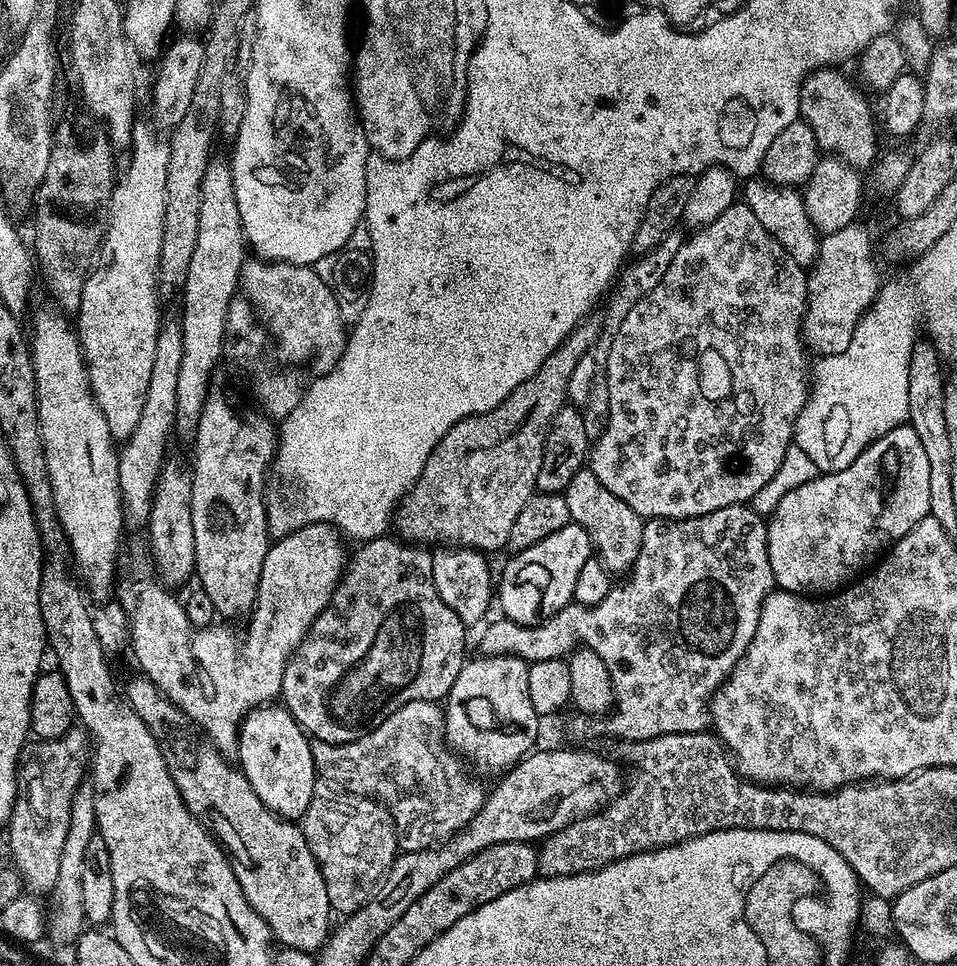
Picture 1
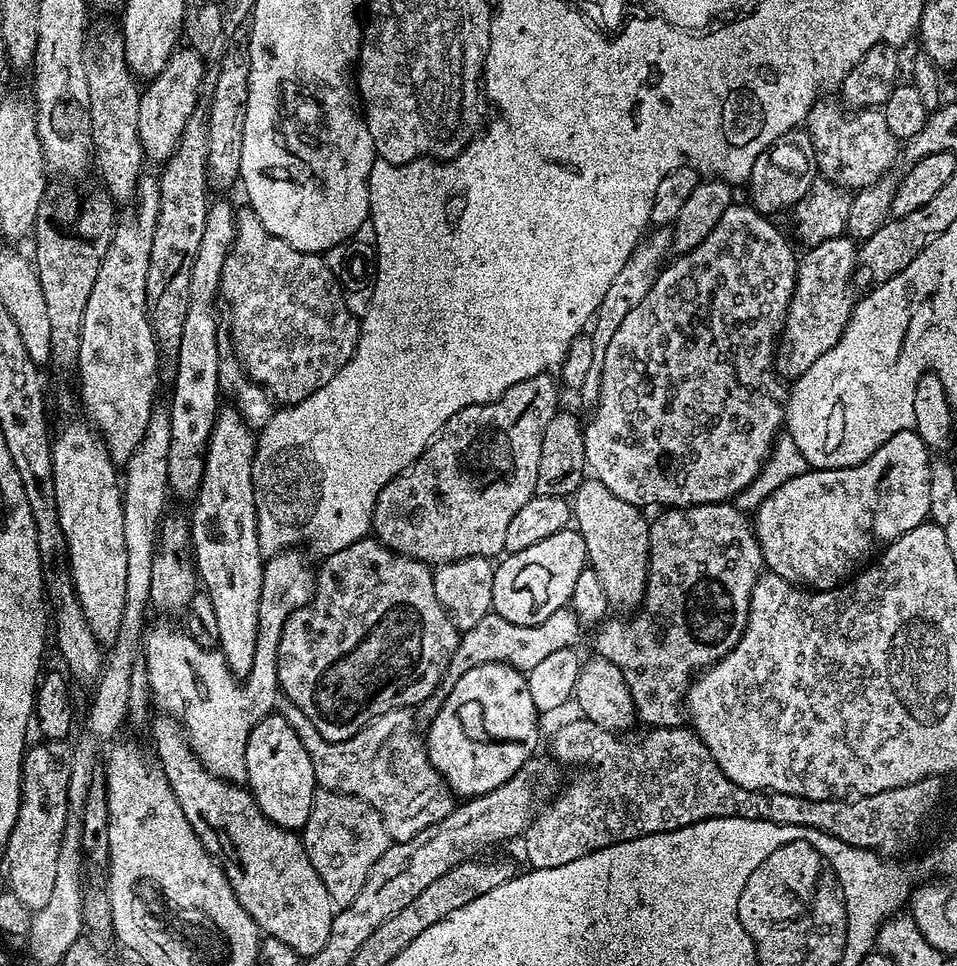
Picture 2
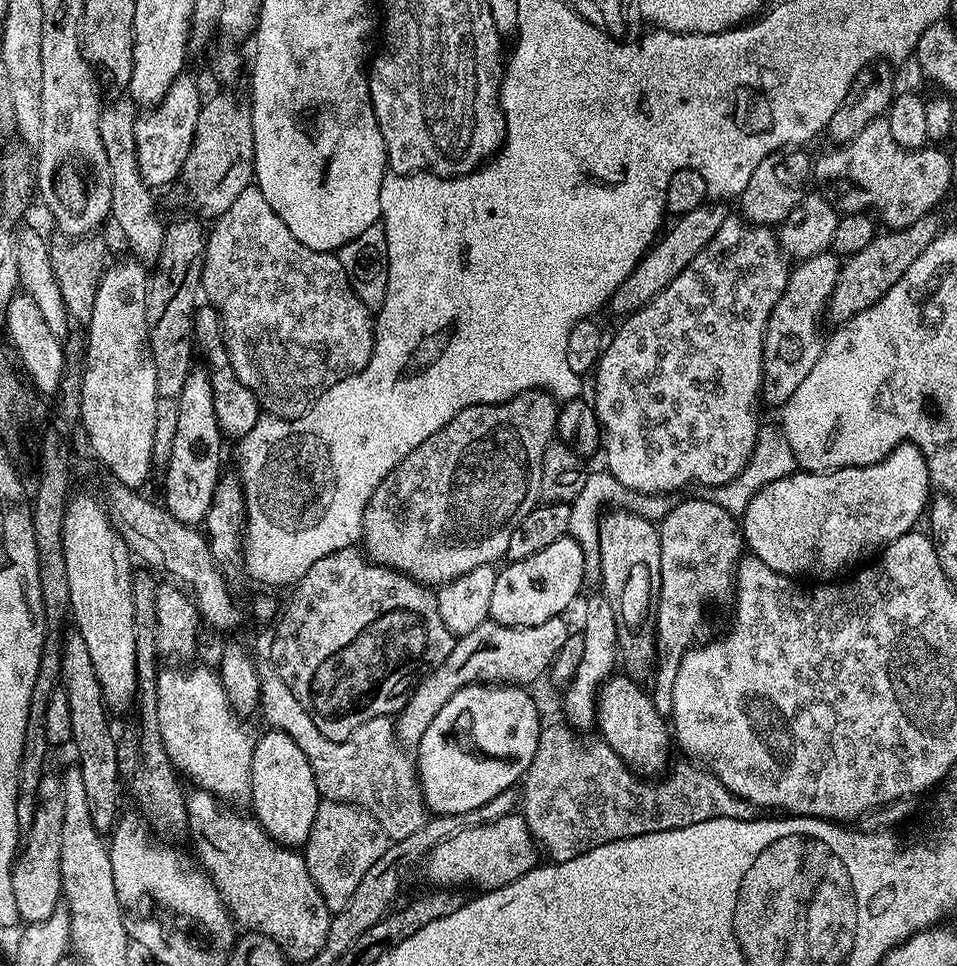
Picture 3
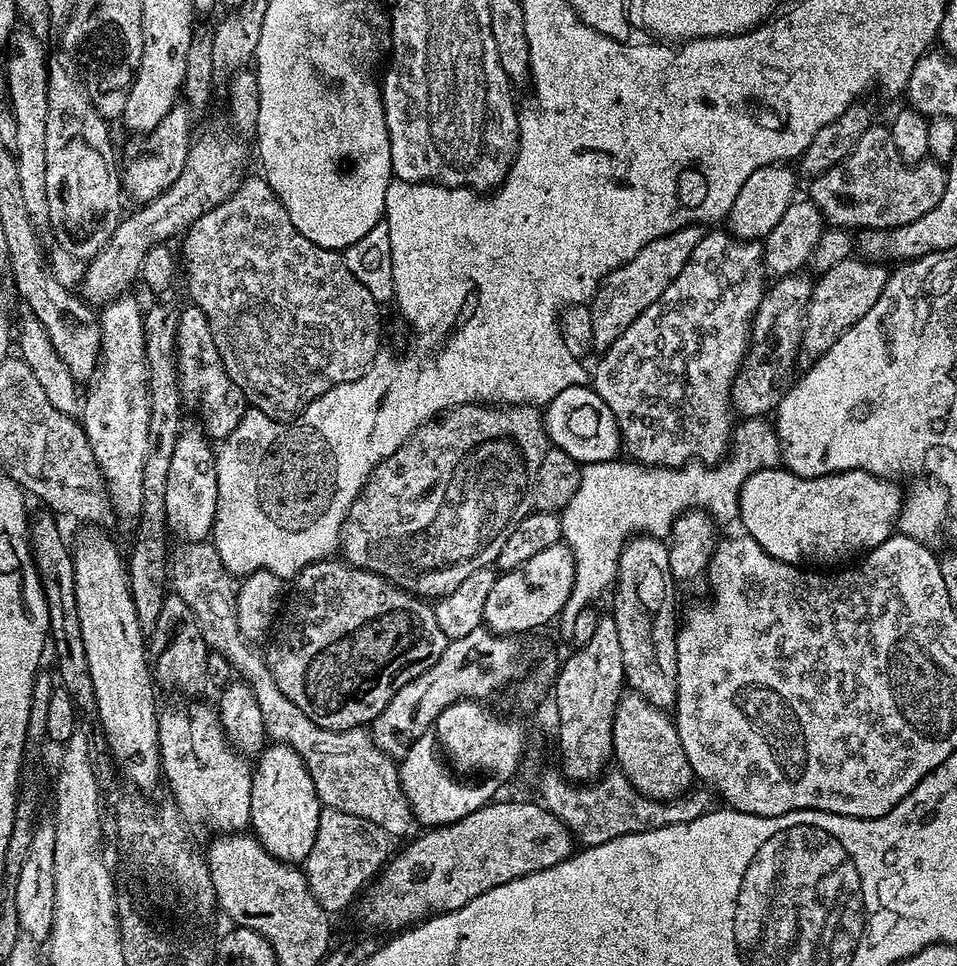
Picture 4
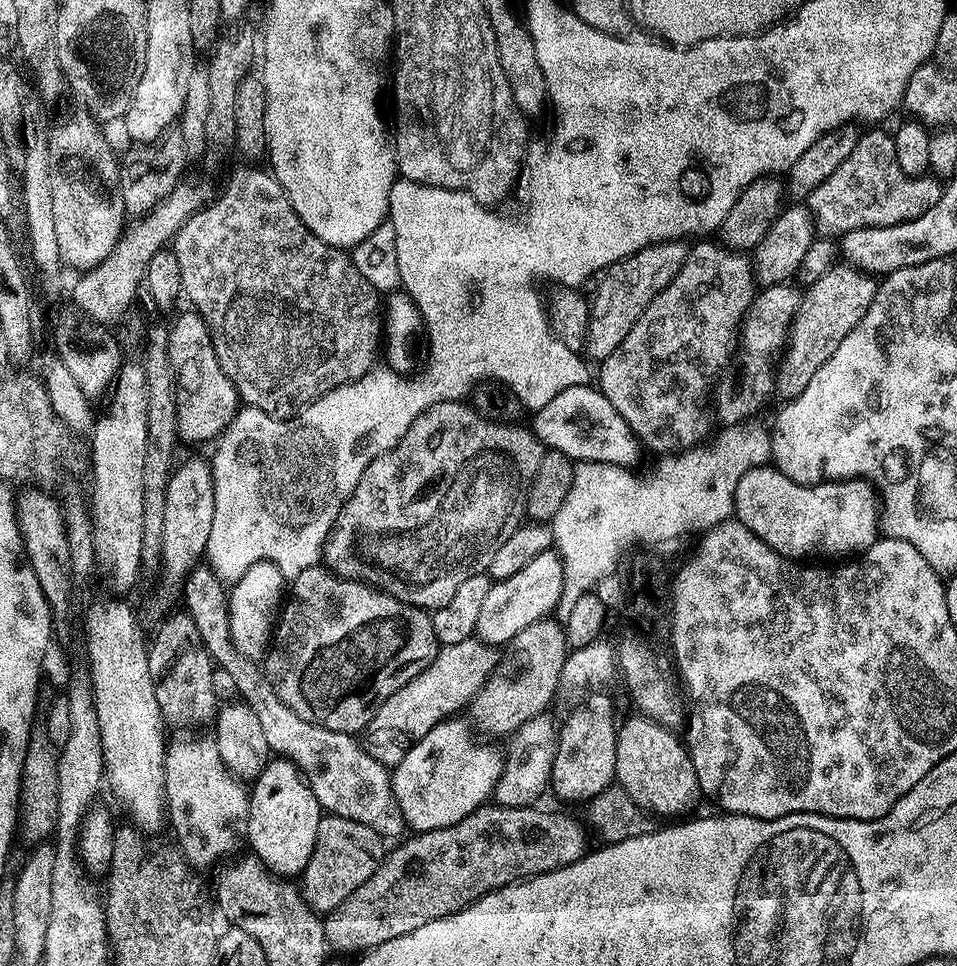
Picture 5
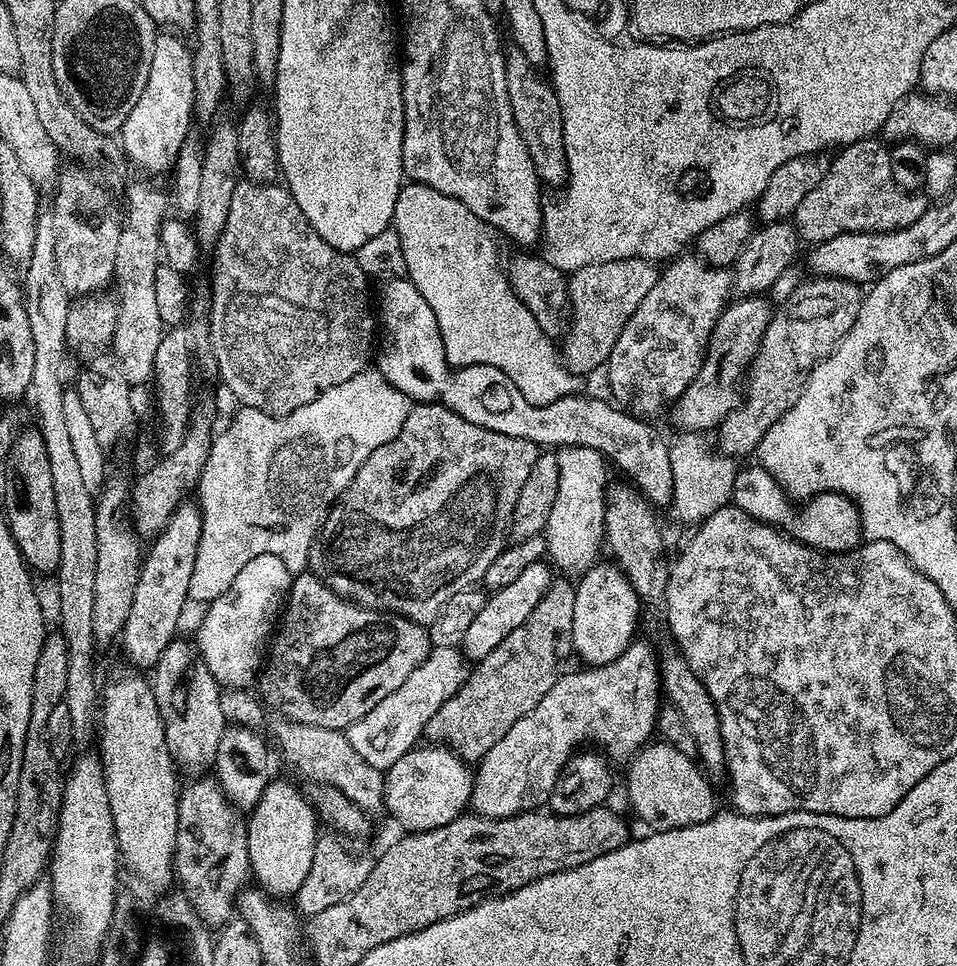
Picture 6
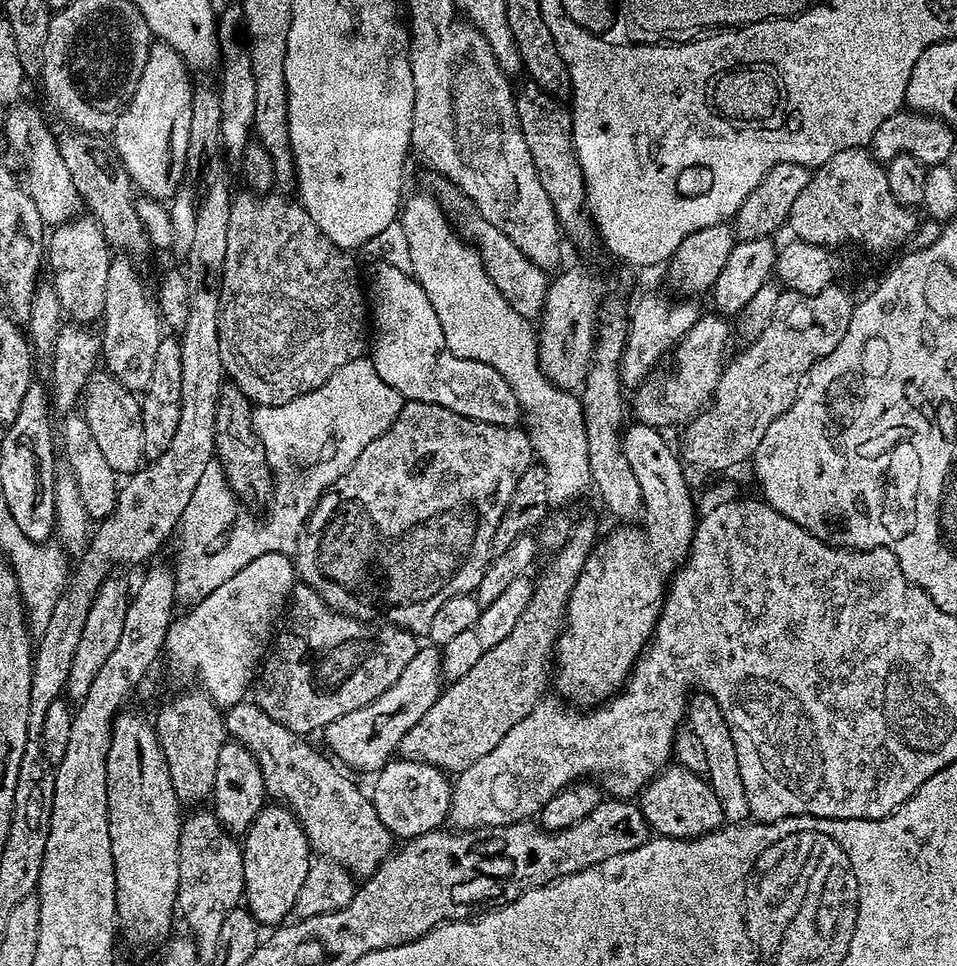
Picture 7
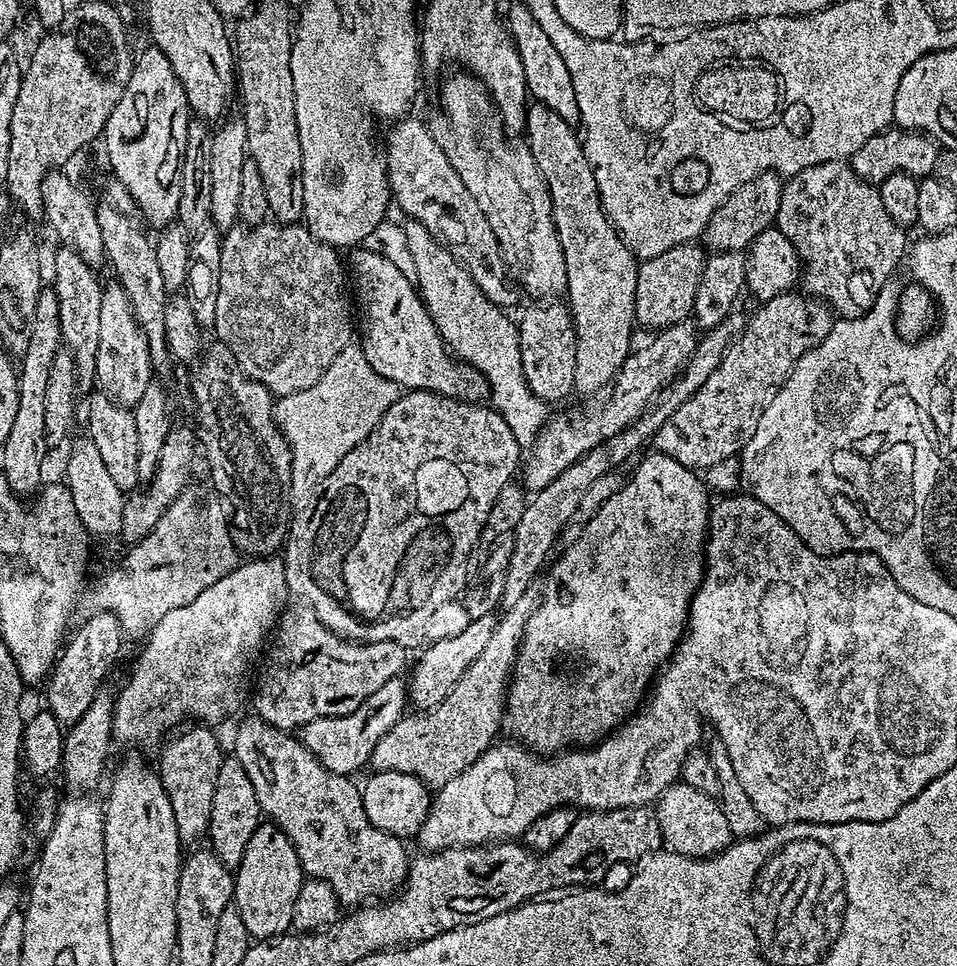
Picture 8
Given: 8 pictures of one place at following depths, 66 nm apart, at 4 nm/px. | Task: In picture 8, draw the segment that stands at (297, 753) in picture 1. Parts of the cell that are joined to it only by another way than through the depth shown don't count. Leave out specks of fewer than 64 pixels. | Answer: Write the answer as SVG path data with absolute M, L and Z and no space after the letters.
M262 822L254 830L254 838L250 838L246 846L246 854L242 856L239 868L235 869L236 894L234 907L242 914L242 920L246 922L249 937L257 941L277 939L292 928L292 915L294 914L294 902L298 902L298 890L302 890L306 879L304 867L300 864L298 850L292 844L291 838L271 822Z

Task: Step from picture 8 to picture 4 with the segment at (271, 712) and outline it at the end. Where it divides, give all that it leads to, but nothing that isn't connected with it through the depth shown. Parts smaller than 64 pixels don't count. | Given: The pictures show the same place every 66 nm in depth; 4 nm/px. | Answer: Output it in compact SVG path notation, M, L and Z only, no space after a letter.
M325 558L307 564L294 577L291 584L292 597L289 598L285 608L283 605L278 627L271 637L271 639L273 638L272 645L266 648L266 659L274 674L274 682L278 682L278 690L282 690L282 694L286 694L286 698L290 698L290 702L294 702L294 706L298 706L298 710L302 710L302 714L306 714L306 718L310 718L326 730L345 732L351 728L364 728L371 725L372 721L378 718L378 714L382 714L382 710L386 710L390 698L394 698L394 694L398 694L398 690L402 690L402 686L406 686L406 682L410 682L414 678L418 678L418 674L430 670L430 666L434 666L434 662L438 662L438 658L442 658L442 650L446 650L449 640L446 638L446 634L442 634L442 630L438 626L438 618L434 618L434 607L427 599L414 596L411 592L404 592L397 584L392 584L386 578L356 568L343 559Z

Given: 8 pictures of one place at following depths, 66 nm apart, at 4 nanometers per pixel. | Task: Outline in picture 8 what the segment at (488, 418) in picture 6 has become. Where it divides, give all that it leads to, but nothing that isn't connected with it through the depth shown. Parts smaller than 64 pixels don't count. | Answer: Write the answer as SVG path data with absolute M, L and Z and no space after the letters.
M356 246L351 249L350 280L354 285L354 296L358 301L358 312L364 315L364 342L362 349L366 361L374 371L396 383L401 389L418 392L436 392L439 396L449 396L455 400L465 400L471 404L487 401L490 385L488 377L478 371L473 364L457 362L453 353L440 335L438 326L432 321L429 305L425 304L419 287L394 262L374 254L369 248Z

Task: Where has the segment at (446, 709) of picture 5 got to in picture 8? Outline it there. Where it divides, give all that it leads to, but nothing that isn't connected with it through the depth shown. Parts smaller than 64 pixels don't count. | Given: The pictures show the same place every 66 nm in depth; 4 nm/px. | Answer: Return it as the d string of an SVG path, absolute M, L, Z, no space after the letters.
M400 676L390 678L382 690L374 690L358 710L354 710L345 716L327 716L318 718L314 722L305 724L299 729L299 739L304 741L308 749L330 770L339 776L351 777L360 767L367 765L374 754L374 748L378 742L398 721L406 716L404 707L410 704L410 688L403 684Z

